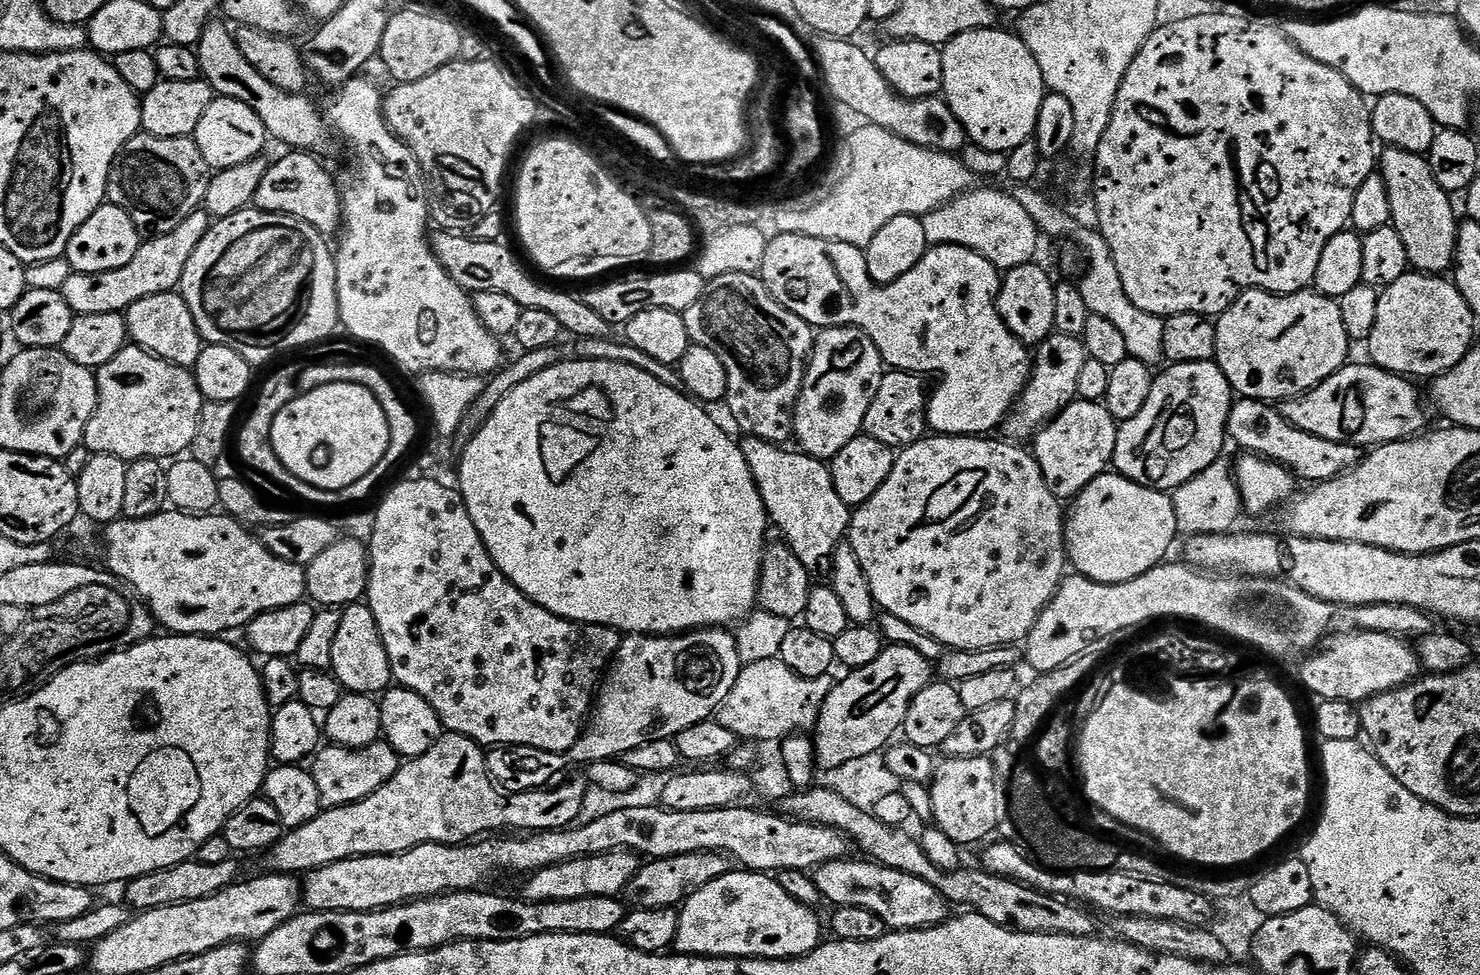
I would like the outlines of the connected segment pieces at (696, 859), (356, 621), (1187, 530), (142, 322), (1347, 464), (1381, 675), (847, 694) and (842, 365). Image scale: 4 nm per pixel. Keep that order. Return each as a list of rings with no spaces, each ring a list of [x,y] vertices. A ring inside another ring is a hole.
[[[691,852],[681,856],[652,858],[641,863],[636,877],[624,887],[622,900],[633,909],[676,908],[695,892],[702,890],[702,886],[710,886],[714,878],[722,878],[729,870],[729,857],[718,852]]]
[[[357,602],[343,609],[342,622],[338,622],[338,634],[334,637],[334,654],[330,671],[336,677],[341,689],[348,692],[361,692],[363,696],[375,697],[377,694],[383,694],[393,683],[390,658],[380,637],[378,622],[374,622],[374,614],[368,609],[367,603]]]
[[[1215,460],[1210,466],[1206,466],[1206,470],[1202,470],[1202,474],[1190,478],[1190,482],[1178,486],[1171,493],[1176,531],[1181,537],[1222,534],[1237,527],[1236,519],[1242,516],[1240,491],[1236,485],[1233,465],[1227,464],[1226,460]]]
[[[179,291],[150,294],[150,298],[142,298],[142,302],[134,302],[126,313],[128,321],[128,339],[137,348],[145,348],[158,358],[168,360],[180,368],[195,369],[198,354],[202,347],[202,337],[194,322],[194,314],[190,314],[190,306],[186,306],[184,297]]]
[[[1237,399],[1228,416],[1228,436],[1244,448],[1245,453],[1263,456],[1288,469],[1297,481],[1312,480],[1313,485],[1324,484],[1339,476],[1347,476],[1362,459],[1361,449],[1346,442],[1330,442],[1326,438],[1318,438],[1314,434],[1306,434],[1306,430],[1298,430],[1286,422],[1277,407],[1263,400]]]
[[[1337,631],[1335,634],[1329,635],[1320,647],[1299,665],[1299,667],[1301,666],[1300,680],[1320,700],[1337,700],[1359,706],[1372,696],[1403,688],[1405,684],[1412,683],[1421,675],[1422,667],[1416,656],[1415,647],[1408,645],[1407,648],[1404,644],[1407,643],[1401,637],[1392,635],[1391,632]]]
[[[889,643],[884,652],[870,666],[851,669],[845,680],[837,679],[832,685],[832,692],[826,698],[822,710],[816,719],[814,729],[815,763],[824,770],[831,770],[843,763],[851,762],[856,758],[865,758],[868,754],[874,754],[887,749],[893,743],[892,735],[899,733],[904,727],[906,710],[910,710],[910,702],[926,686],[933,683],[934,664],[927,660],[916,648],[908,644]]]
[[[826,328],[815,337],[812,345],[812,357],[808,359],[808,367],[804,370],[804,384],[800,387],[800,396],[796,400],[796,408],[792,412],[792,435],[799,451],[825,462],[846,446],[855,436],[861,435],[866,418],[866,410],[870,410],[870,402],[874,402],[874,394],[878,394],[878,386],[882,382],[886,365],[880,356],[878,346],[860,328]]]

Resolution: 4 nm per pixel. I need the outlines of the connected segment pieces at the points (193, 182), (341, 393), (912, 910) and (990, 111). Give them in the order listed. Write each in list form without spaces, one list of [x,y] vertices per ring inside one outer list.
[[[141,134],[125,144],[116,156],[108,175],[106,200],[130,214],[141,237],[161,236],[170,234],[203,205],[209,179],[208,163],[192,136],[158,138]]]
[[[327,384],[318,386],[318,390],[301,392],[294,402],[280,407],[272,427],[272,445],[290,474],[309,484],[313,490],[338,494],[346,490],[346,486],[354,486],[358,478],[366,478],[366,474],[382,462],[382,454],[386,454],[390,446],[390,422],[386,422],[386,410],[382,410],[378,398],[374,398],[366,386]]]
[[[868,858],[852,859],[826,862],[815,869],[814,879],[821,897],[825,901],[829,900],[832,906],[858,906],[861,910],[870,910],[870,914],[878,914],[878,918],[882,918],[885,929],[897,932],[933,928],[949,919],[948,899],[934,886],[930,886],[930,882],[914,878],[914,874],[906,874],[902,870],[886,868]]]
[[[999,27],[979,28],[966,34],[958,34],[950,43],[943,45],[942,74],[944,87],[942,96],[950,106],[954,118],[964,128],[964,135],[975,147],[993,154],[1007,154],[1022,146],[1022,142],[1033,139],[1036,134],[1038,110],[1046,95],[1042,70],[1015,31],[1000,32]]]

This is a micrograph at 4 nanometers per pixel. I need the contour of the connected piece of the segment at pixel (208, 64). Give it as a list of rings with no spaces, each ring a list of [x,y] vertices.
[[[213,18],[200,29],[194,51],[200,60],[201,77],[212,87],[213,93],[250,106],[271,139],[273,136],[278,143],[285,144],[285,149],[298,152],[321,154],[331,150],[334,132],[325,115],[307,100],[307,95],[286,92],[254,70],[254,66],[242,58],[233,29],[223,19]]]

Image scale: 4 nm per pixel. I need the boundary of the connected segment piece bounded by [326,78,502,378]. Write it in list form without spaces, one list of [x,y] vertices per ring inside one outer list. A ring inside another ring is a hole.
[[[357,78],[348,81],[339,89],[340,97],[332,104],[332,109],[327,110],[326,116],[330,121],[331,127],[334,129],[337,137],[345,136],[348,144],[352,147],[352,152],[356,155],[356,165],[349,170],[344,176],[344,184],[342,180],[342,191],[340,195],[340,203],[342,205],[342,227],[338,233],[340,239],[340,249],[335,249],[336,258],[336,285],[338,286],[338,306],[340,307],[340,323],[344,330],[348,330],[356,339],[365,340],[368,344],[374,344],[382,348],[400,367],[405,368],[408,372],[416,372],[415,374],[423,374],[425,372],[454,372],[457,375],[487,377],[489,374],[497,371],[501,367],[500,360],[500,344],[501,341],[488,332],[482,322],[478,318],[478,314],[472,305],[472,299],[469,293],[458,286],[458,282],[454,282],[450,278],[447,270],[436,261],[436,253],[432,250],[430,243],[430,231],[428,232],[428,224],[430,228],[430,213],[428,211],[428,201],[425,193],[416,189],[414,181],[408,177],[408,160],[410,164],[410,153],[406,145],[392,133],[387,124],[382,119],[381,104],[382,92],[379,92],[370,81],[365,78]]]

